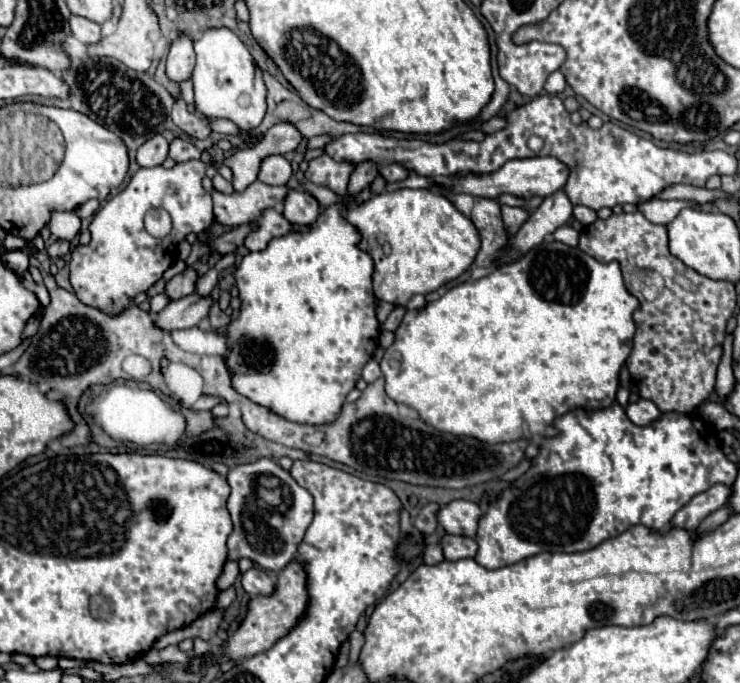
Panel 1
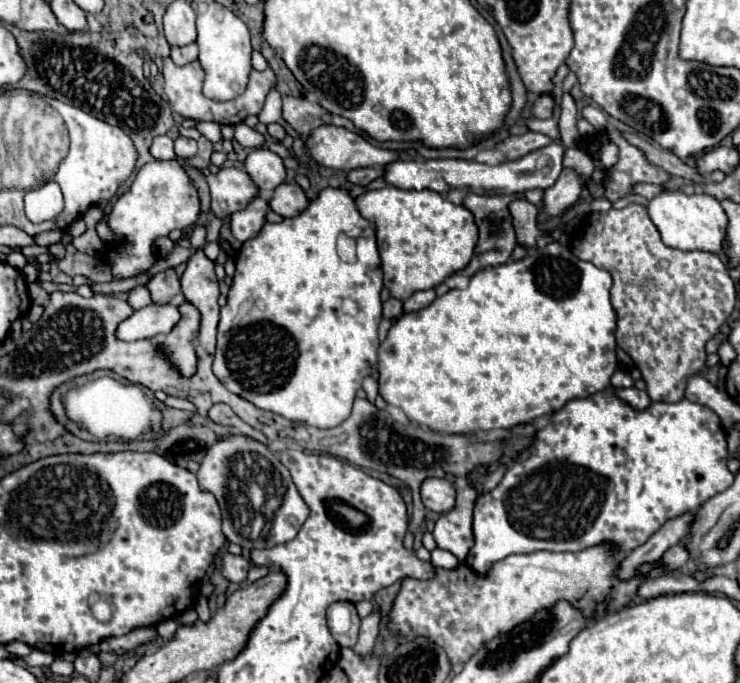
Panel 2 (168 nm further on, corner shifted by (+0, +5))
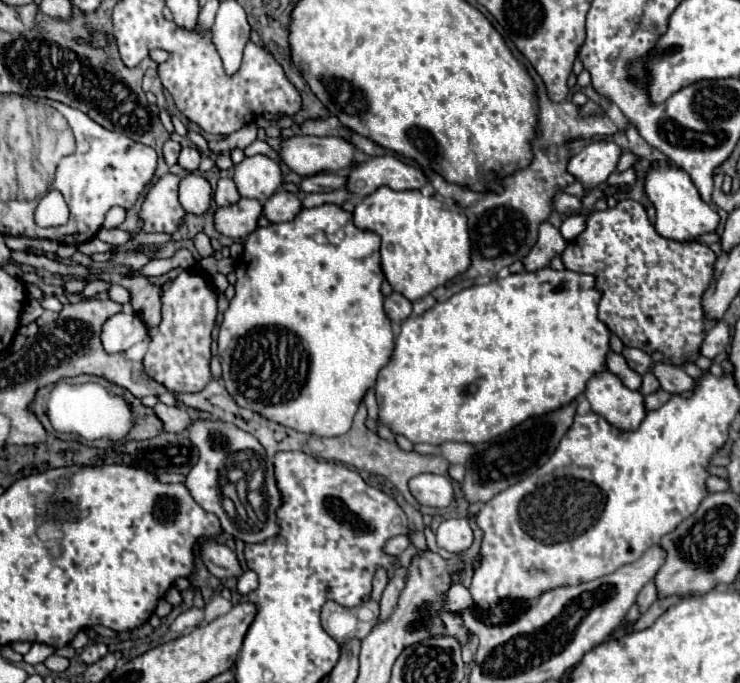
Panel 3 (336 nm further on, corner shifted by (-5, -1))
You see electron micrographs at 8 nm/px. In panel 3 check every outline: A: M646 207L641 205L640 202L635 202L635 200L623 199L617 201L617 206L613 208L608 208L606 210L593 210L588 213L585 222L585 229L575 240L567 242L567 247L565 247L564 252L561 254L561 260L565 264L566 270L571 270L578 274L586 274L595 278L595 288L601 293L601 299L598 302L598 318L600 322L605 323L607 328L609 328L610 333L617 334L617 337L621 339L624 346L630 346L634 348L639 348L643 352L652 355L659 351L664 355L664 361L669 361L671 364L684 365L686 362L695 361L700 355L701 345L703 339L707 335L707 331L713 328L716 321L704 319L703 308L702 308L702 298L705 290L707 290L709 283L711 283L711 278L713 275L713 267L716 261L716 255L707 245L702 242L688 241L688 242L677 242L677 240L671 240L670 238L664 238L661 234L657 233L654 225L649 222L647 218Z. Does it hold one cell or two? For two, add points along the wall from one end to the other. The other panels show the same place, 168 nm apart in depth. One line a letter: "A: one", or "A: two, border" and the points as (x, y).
A: one

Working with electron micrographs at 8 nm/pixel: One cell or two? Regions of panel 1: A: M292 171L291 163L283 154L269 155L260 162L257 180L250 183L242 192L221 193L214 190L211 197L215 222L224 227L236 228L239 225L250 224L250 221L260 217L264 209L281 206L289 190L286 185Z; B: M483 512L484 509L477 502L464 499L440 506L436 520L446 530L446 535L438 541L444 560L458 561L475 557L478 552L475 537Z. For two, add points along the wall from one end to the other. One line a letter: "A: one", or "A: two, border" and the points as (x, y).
A: two, border (257, 180), (267, 184), (285, 186)
B: two, border (446, 534), (462, 534), (474, 538)

